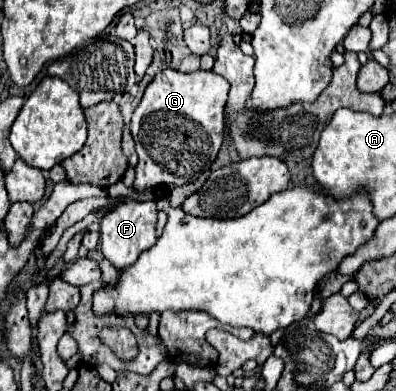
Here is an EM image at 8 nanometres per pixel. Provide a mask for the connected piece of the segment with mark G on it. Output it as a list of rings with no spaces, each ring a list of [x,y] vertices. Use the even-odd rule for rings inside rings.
[[[166,68],[154,76],[132,114],[130,128],[138,152],[134,190],[146,190],[160,184],[186,186],[210,168],[224,138],[228,88],[230,84],[226,78],[206,70],[182,74]]]

